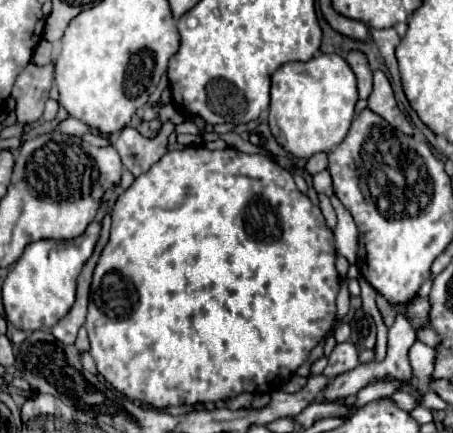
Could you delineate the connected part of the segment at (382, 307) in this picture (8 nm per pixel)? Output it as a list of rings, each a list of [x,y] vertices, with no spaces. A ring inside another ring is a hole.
[[[378,294],[378,296],[376,296],[376,306],[378,306],[378,310],[382,312],[386,326],[390,328],[392,322],[394,322],[394,318],[396,318],[398,314],[406,314],[406,310],[412,306],[412,300],[408,300],[408,302],[404,302],[404,304],[390,304],[382,294]]]

